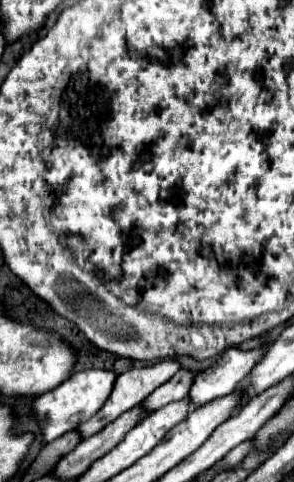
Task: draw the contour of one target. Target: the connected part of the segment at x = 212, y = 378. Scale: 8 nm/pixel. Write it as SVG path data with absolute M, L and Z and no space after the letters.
M227 349L207 371L195 375L189 391L191 405L201 407L213 399L233 393L253 369L255 361L259 361L259 357L263 357L263 349L253 349L249 353Z

